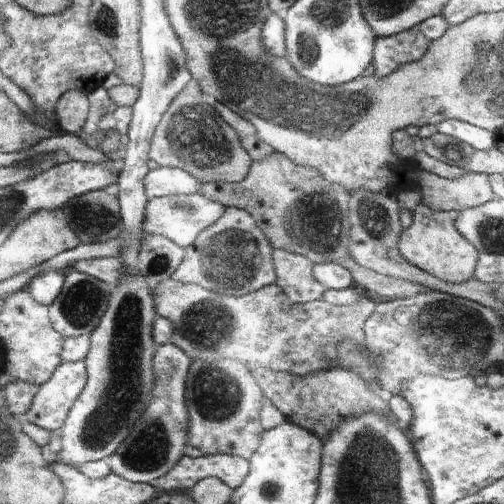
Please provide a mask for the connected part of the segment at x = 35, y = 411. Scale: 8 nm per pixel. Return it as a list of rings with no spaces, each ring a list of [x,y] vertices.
[[[84,360],[62,363],[53,376],[50,384],[38,388],[34,404],[23,418],[47,431],[58,432],[65,426],[72,402],[84,388]]]

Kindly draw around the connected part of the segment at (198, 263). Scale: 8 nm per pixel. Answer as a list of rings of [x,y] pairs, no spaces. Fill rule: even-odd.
[[[226,208],[222,218],[203,232],[204,234],[198,234],[191,245],[184,248],[184,260],[172,274],[172,280],[184,284],[198,284],[202,288],[232,296],[242,296],[266,284],[274,284],[276,274],[272,262],[273,250],[264,240],[262,232],[258,232],[254,220],[250,220],[248,212]]]

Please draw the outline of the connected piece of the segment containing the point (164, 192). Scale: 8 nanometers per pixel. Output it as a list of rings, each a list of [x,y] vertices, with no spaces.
[[[159,167],[148,171],[144,178],[146,198],[160,198],[168,195],[191,195],[202,192],[203,182],[176,167]]]

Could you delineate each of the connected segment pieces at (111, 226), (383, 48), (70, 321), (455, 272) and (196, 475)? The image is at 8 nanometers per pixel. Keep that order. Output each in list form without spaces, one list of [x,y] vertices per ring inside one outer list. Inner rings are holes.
[[[98,189],[82,194],[78,198],[70,199],[63,208],[62,212],[66,217],[70,230],[76,234],[76,238],[84,244],[94,244],[94,242],[106,242],[114,240],[121,230],[122,218],[120,216],[120,204],[116,194],[108,194],[103,189]]]
[[[406,30],[396,36],[375,37],[374,72],[376,76],[388,76],[398,64],[416,60],[428,46],[426,38],[418,30]]]
[[[75,268],[70,269],[65,274],[64,290],[57,296],[56,302],[49,304],[49,318],[53,327],[57,329],[63,337],[79,337],[90,335],[91,332],[100,324],[106,308],[110,294],[116,290],[114,284],[100,282],[96,278],[90,278]]]
[[[416,206],[412,214],[412,226],[406,228],[400,236],[400,252],[409,262],[414,262],[418,268],[432,272],[440,280],[462,282],[472,276],[476,266],[476,250],[464,240],[454,228],[454,216],[458,212],[430,212],[426,206]]]
[[[182,456],[180,462],[153,482],[158,494],[166,492],[190,492],[199,480],[206,476],[216,476],[232,490],[242,484],[242,478],[248,474],[248,462],[236,456]]]

